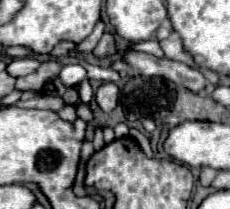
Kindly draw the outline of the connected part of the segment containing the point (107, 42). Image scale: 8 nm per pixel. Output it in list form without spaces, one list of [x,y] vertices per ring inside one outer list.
[[[103,33],[101,41],[99,41],[99,43],[97,43],[97,47],[93,49],[93,55],[95,55],[95,57],[99,57],[99,59],[103,59],[103,57],[117,55],[117,53],[119,53],[119,51],[117,51],[117,45],[115,45],[113,35],[111,35],[111,33]]]

